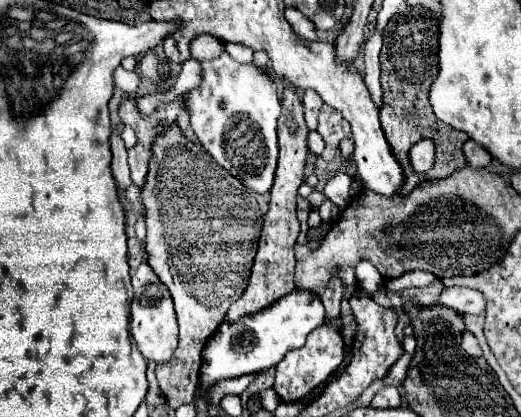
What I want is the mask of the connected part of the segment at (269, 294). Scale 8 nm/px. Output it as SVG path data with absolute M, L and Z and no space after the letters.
M287 87L283 91L281 117L279 117L279 165L275 171L275 183L271 187L269 211L263 219L263 231L259 237L259 251L257 251L251 279L249 279L245 293L227 311L227 317L225 317L227 323L237 321L237 317L259 313L295 289L295 285L293 285L293 269L295 269L293 247L295 247L295 241L299 235L299 221L295 215L295 211L297 211L295 199L297 199L297 189L303 183L305 155L309 151L307 149L307 133L309 133L309 129L303 119L301 97L293 87Z

